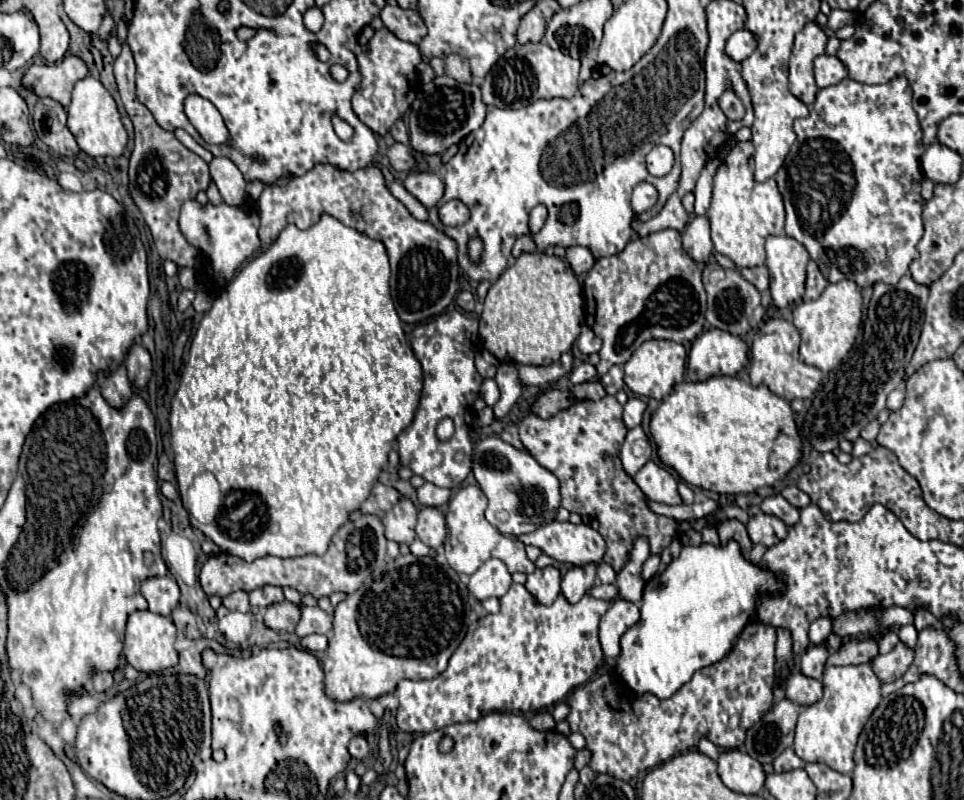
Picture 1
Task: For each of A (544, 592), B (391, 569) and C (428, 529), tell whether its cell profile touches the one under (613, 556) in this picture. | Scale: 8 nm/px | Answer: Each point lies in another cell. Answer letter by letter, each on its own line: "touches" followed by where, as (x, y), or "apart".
A: apart
B: apart
C: apart

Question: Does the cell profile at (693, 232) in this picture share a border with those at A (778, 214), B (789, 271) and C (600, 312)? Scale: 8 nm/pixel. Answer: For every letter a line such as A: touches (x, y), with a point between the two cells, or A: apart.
A: touches (710, 233)
B: apart
C: touches (686, 251)

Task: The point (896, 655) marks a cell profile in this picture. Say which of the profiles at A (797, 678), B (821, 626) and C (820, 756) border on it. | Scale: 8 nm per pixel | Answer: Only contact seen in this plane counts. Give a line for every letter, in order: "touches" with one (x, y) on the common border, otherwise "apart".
A: apart
B: apart
C: touches (875, 673)

